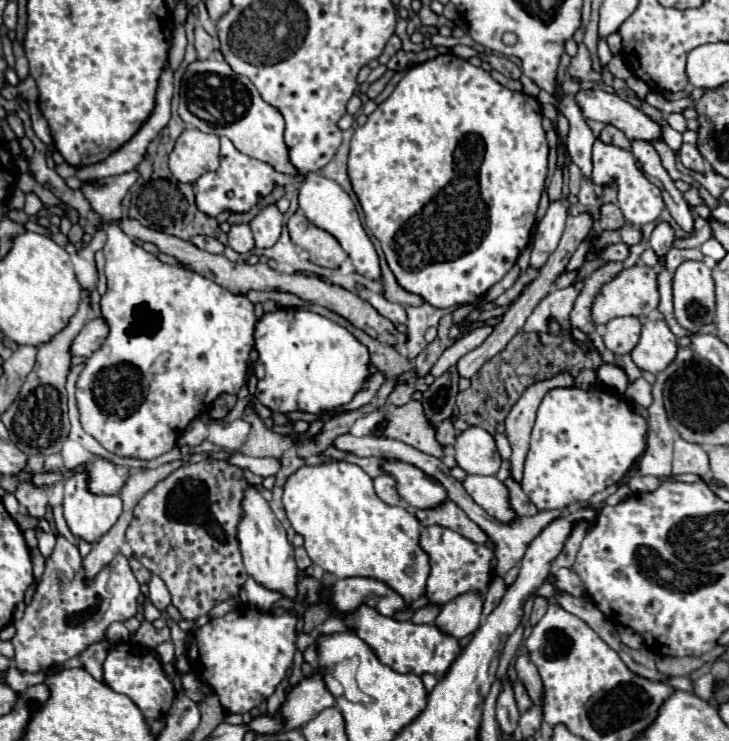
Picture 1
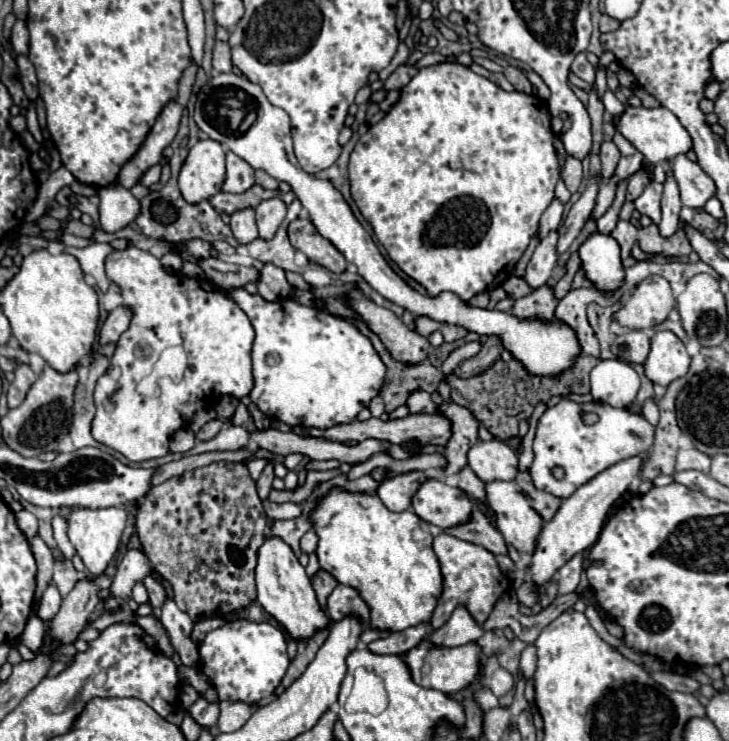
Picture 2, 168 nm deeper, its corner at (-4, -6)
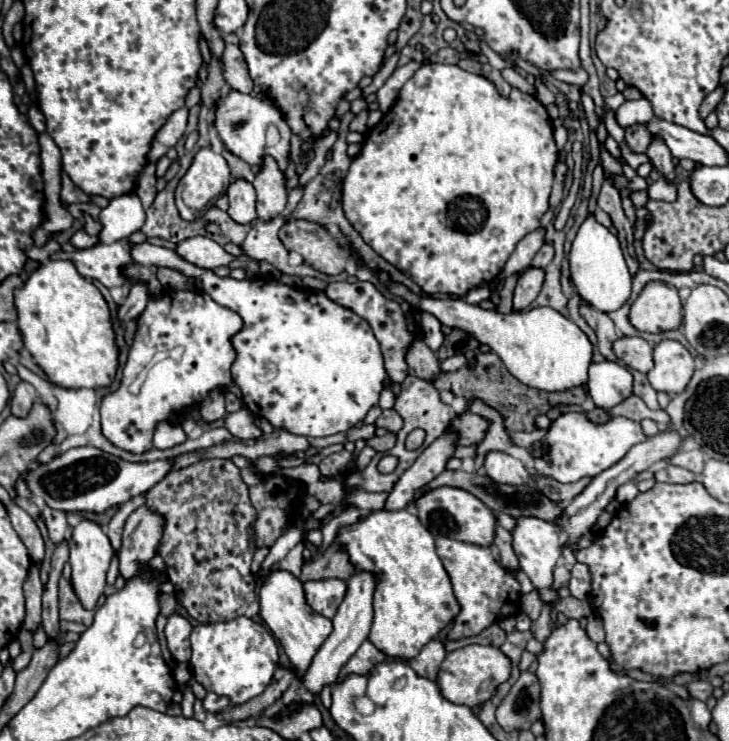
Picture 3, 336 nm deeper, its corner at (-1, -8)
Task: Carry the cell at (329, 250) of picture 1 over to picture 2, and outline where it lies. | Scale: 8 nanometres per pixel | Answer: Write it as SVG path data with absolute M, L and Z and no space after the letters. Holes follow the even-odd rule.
M296 218L294 222L290 222L288 238L290 238L290 244L296 250L304 252L310 262L316 262L316 264L320 264L336 274L346 270L346 266L348 266L346 258L334 248L334 244L330 240L322 238L316 232L316 228L310 220Z

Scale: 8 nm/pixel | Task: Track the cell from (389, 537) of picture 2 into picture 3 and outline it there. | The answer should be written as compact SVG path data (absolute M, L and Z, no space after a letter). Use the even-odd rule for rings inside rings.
M373 510L361 516L355 524L341 526L335 536L335 544L339 546L341 552L349 554L355 572L371 572L377 578L377 588L373 596L375 616L373 616L369 640L387 656L397 656L405 660L413 658L429 640L433 640L457 616L459 604L457 598L453 596L449 576L439 556L435 554L433 536L411 510L397 510L397 512Z

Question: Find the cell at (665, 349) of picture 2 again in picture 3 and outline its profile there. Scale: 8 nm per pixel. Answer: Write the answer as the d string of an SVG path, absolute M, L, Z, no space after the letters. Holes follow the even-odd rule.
M661 340L653 350L655 366L647 378L655 390L677 394L683 392L695 372L695 362L689 350L675 340Z

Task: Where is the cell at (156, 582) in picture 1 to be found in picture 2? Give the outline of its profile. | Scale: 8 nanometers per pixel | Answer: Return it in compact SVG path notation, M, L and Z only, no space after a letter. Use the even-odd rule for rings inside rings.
M166 600L162 606L162 616L160 616L170 642L174 646L174 650L178 652L180 660L184 666L194 668L198 662L198 646L192 642L190 634L194 628L194 620L190 620L190 616L186 612L182 612L174 600Z

